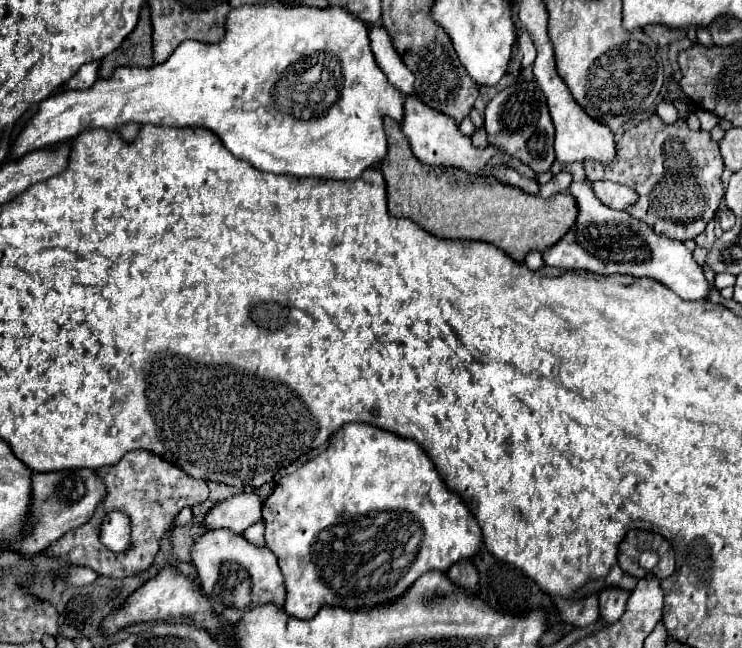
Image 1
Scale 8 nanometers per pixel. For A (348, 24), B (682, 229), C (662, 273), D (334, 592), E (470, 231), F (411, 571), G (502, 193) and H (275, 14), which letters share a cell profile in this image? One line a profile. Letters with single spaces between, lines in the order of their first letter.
A H
B
C
D F
E G

